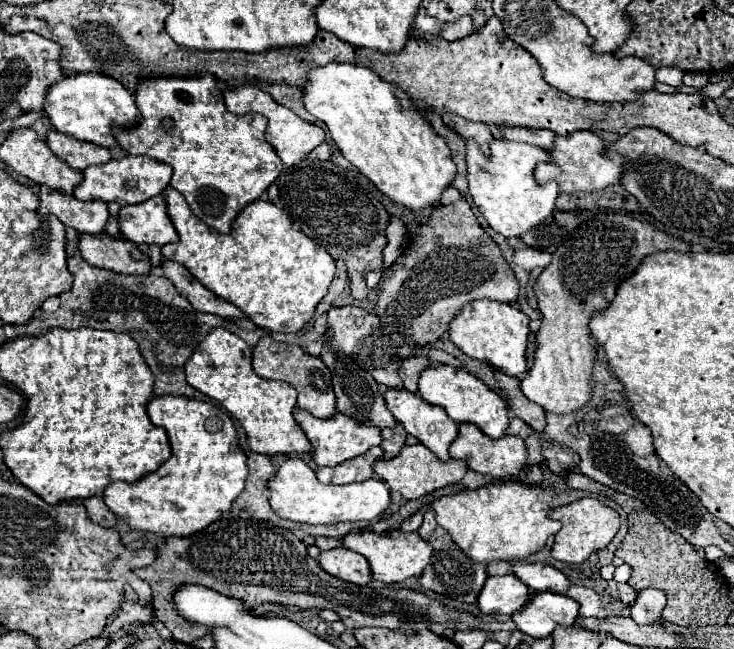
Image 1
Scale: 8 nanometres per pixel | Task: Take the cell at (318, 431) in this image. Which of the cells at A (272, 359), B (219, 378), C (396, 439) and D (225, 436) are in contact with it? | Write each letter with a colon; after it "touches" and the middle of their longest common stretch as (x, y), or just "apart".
A: touches (315, 415)
B: touches (302, 429)
C: touches (382, 437)
D: apart

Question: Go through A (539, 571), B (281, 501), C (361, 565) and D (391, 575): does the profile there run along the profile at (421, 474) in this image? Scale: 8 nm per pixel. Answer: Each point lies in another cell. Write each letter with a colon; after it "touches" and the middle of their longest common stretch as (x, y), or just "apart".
A: apart
B: touches (384, 481)
C: apart
D: apart

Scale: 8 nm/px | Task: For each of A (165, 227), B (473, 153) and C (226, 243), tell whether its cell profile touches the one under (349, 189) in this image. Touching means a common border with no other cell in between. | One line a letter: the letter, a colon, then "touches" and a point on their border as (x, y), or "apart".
A: apart
B: apart
C: touches (306, 234)

